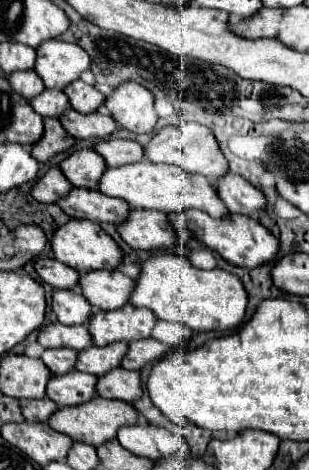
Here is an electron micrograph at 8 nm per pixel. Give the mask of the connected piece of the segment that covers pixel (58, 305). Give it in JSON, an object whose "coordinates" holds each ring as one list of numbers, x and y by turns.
{"coordinates":[[77,288,69,290,53,290,51,310,55,312,61,324,87,324,93,308,85,302,83,294]]}

